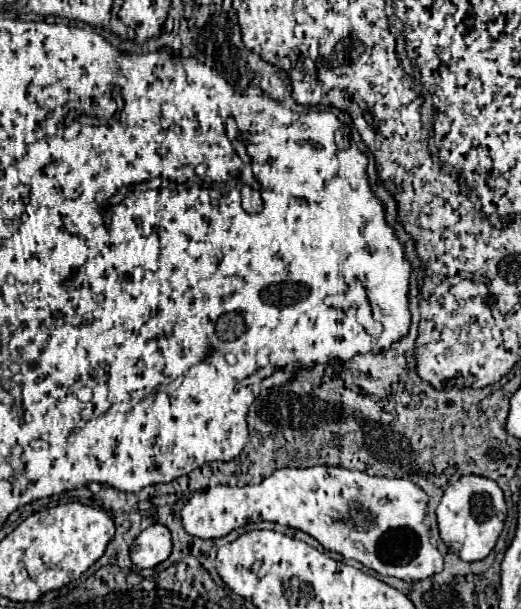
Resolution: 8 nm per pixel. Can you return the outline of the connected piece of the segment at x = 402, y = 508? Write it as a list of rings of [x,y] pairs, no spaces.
[[[312,466],[312,468],[278,468],[260,484],[252,486],[212,486],[206,490],[196,490],[192,498],[182,508],[182,526],[190,536],[196,538],[220,538],[234,528],[246,526],[250,522],[278,522],[302,530],[316,538],[326,550],[338,552],[348,560],[356,560],[378,574],[394,576],[406,582],[424,580],[442,572],[444,558],[430,544],[430,530],[424,524],[428,496],[410,480],[368,476],[366,472],[352,472],[346,468],[332,466]]]

